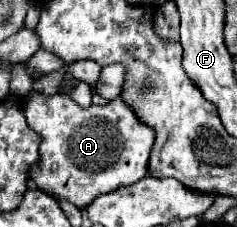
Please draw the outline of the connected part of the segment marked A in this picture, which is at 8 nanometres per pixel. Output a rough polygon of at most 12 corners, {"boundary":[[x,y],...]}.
{"boundary":[[32,93],[32,181],[86,207],[148,175],[156,133],[122,97]]}

